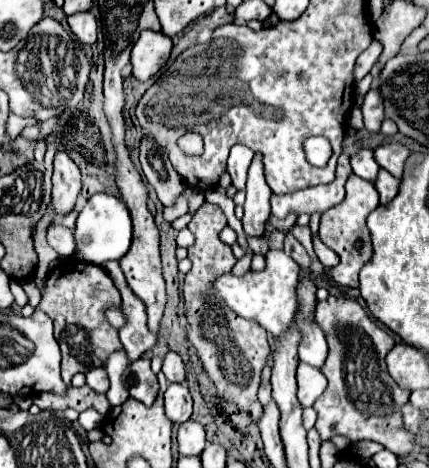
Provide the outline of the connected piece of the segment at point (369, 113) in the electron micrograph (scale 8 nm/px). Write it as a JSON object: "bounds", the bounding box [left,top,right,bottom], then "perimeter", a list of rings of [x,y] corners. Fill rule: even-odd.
{"bounds":[362,86,386,134],"perimeter":[[[372,86],[370,92],[366,94],[364,98],[364,104],[362,104],[362,114],[364,114],[364,126],[368,132],[376,134],[380,132],[380,126],[382,126],[382,120],[386,118],[384,116],[384,102],[380,100],[380,86]]]}

